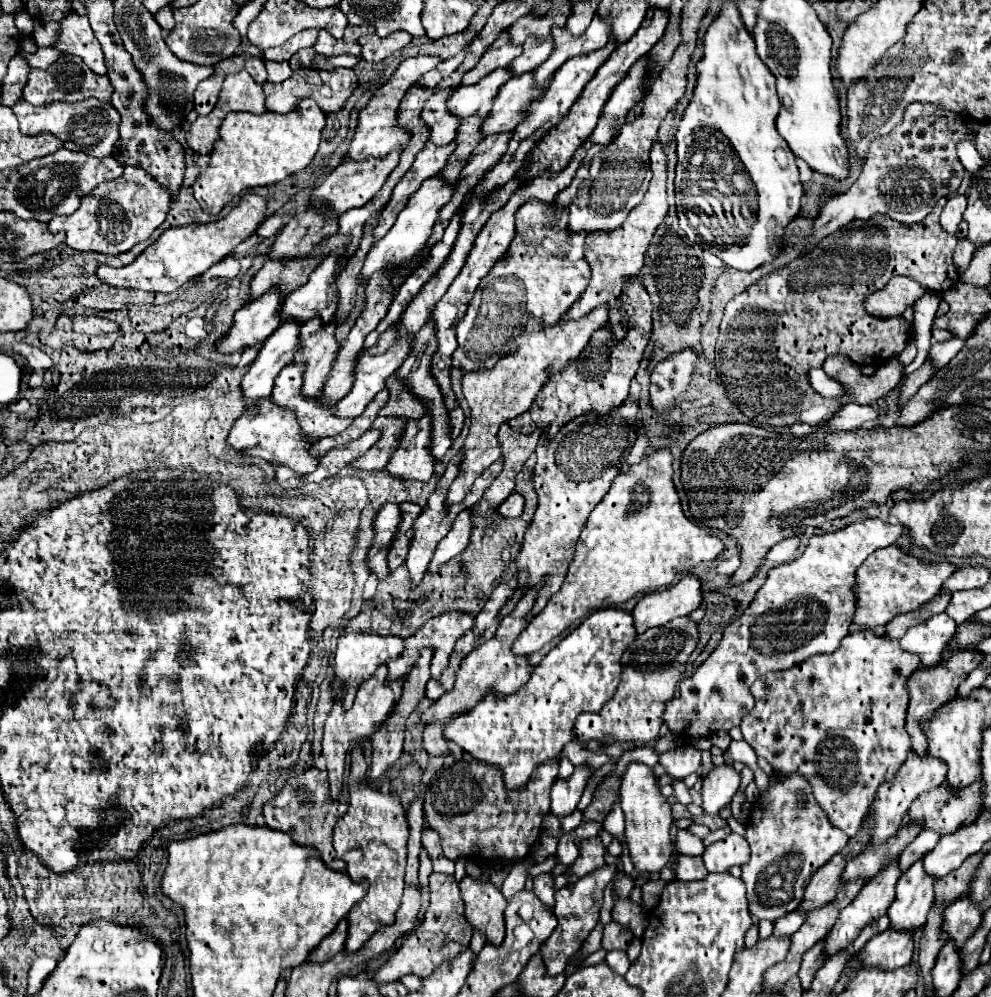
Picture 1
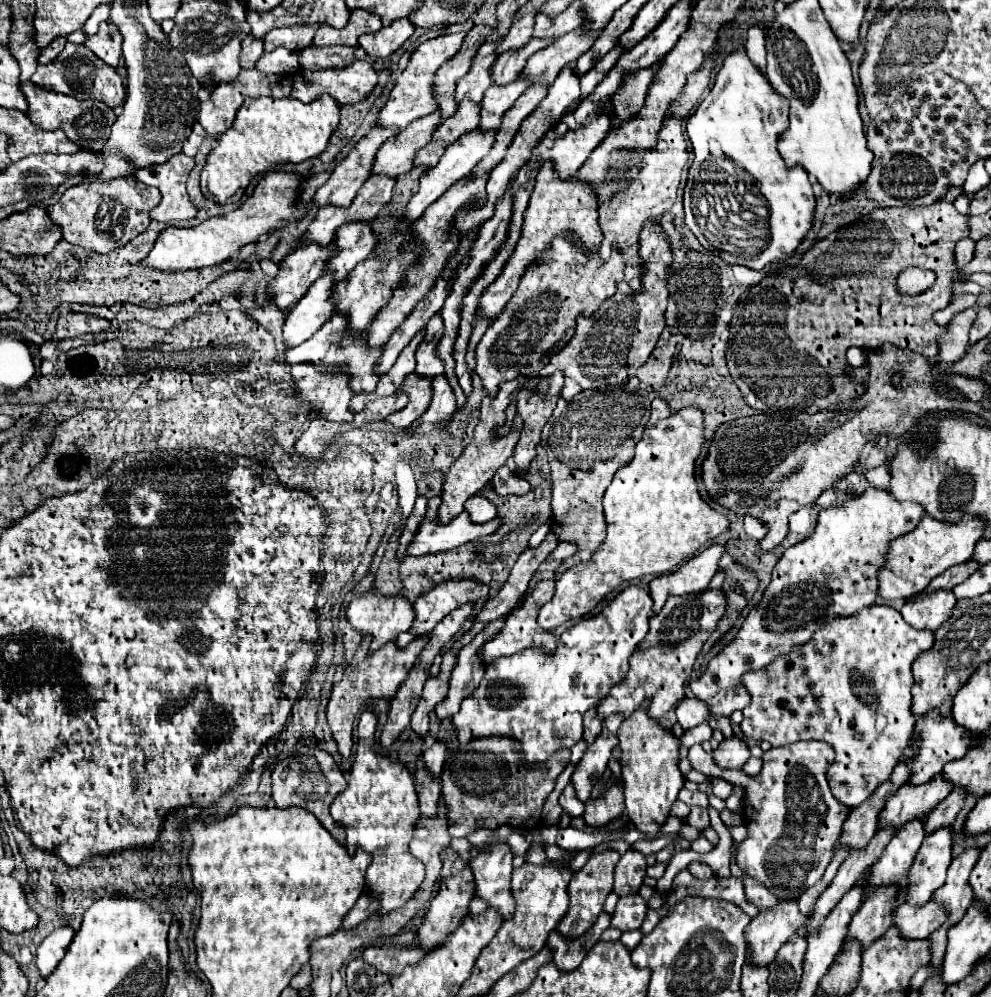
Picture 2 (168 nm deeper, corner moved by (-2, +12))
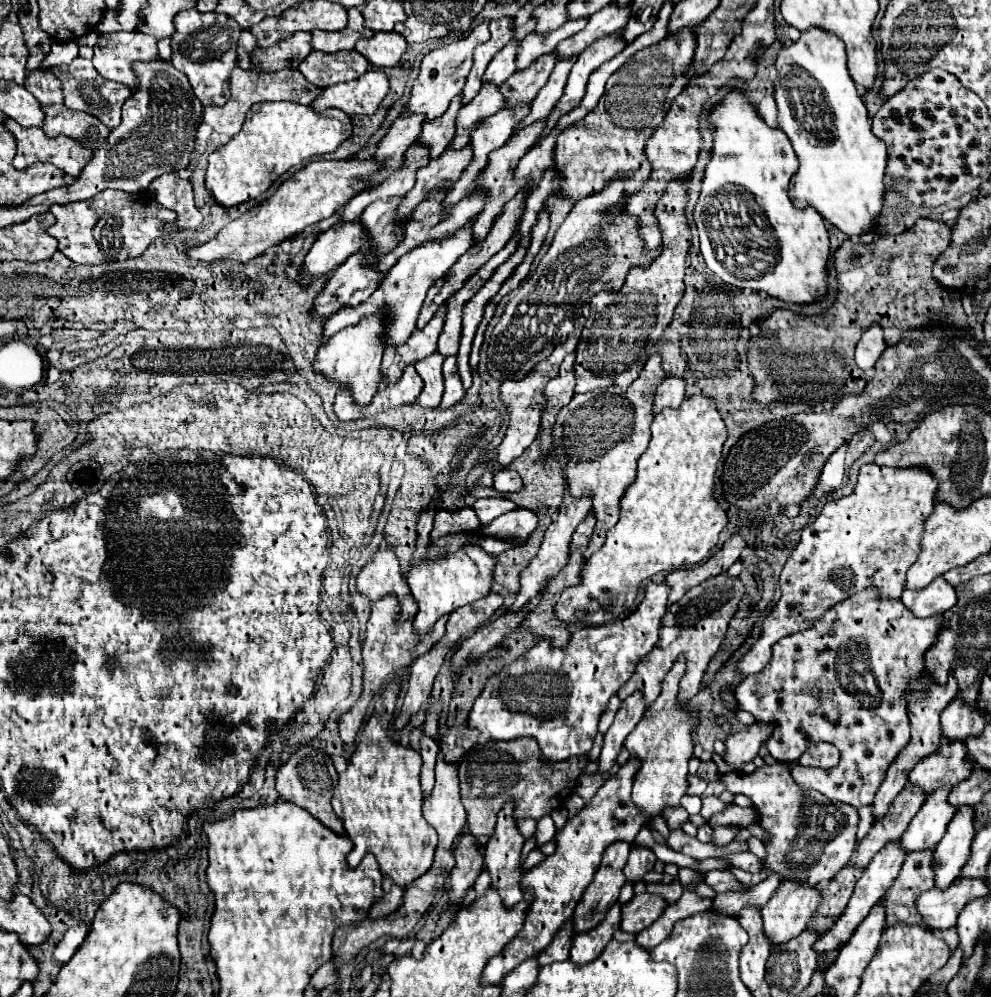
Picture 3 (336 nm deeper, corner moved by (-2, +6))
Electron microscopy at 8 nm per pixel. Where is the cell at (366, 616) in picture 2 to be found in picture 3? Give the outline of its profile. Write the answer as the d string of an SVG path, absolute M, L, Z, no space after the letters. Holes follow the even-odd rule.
M384 542L380 546L380 550L376 552L374 560L358 574L356 586L358 586L358 592L364 598L368 598L372 604L388 594L396 594L396 598L400 598L398 624L412 620L418 612L412 592L408 590L408 584L400 574L400 566L398 566L392 550L388 550Z

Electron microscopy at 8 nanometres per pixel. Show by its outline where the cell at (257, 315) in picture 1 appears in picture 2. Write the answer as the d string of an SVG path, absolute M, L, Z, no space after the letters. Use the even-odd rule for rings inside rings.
M306 244L298 246L280 262L278 276L268 284L268 294L276 298L280 310L288 310L308 292L310 284L324 274L324 264L328 264L330 254L332 244Z

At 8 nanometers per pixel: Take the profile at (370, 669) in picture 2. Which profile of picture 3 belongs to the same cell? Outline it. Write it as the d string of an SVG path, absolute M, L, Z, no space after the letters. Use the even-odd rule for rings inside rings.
M382 598L380 602L376 602L372 606L372 614L370 614L370 620L366 624L366 634L364 634L364 642L362 642L362 662L364 662L362 694L348 712L338 716L338 730L340 730L340 738L344 744L350 744L354 740L372 696L376 694L376 690L380 690L380 682L384 682L390 674L410 666L418 656L426 654L444 636L446 618L436 622L436 626L432 628L430 634L426 634L424 638L416 638L416 634L412 634L412 622L404 622L404 626L396 626L396 614L398 612L400 612L400 606L396 602L396 598Z

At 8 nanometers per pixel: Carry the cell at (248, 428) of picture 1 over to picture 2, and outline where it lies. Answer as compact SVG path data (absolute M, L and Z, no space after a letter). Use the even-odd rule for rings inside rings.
M294 364L292 378L296 382L296 390L302 400L310 402L312 408L320 406L320 416L326 416L332 422L352 422L354 412L350 410L350 398L354 396L350 388L350 374L348 368L342 364L338 368L324 366L324 364Z

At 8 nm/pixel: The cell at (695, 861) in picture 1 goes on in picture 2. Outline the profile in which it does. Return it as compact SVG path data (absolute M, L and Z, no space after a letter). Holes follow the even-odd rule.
M692 862L692 864L688 866L688 870L692 872L692 876L696 876L696 878L700 878L700 880L706 880L706 878L712 878L712 876L714 876L712 868L710 868L708 864L704 864L704 862Z

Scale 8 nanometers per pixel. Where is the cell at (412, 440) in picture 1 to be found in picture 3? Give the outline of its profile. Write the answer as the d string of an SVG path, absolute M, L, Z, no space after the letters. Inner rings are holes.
M448 356L444 360L444 396L440 402L440 410L448 410L454 404L458 404L464 398L464 388L462 388L462 380L458 376L458 368L456 368L456 356Z

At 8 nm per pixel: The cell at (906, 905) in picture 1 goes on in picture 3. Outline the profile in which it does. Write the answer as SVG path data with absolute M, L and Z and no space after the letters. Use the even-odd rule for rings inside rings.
M960 808L950 820L944 838L934 848L934 888L948 888L956 874L960 874L960 866L968 860L968 850L974 838L972 826L972 808Z

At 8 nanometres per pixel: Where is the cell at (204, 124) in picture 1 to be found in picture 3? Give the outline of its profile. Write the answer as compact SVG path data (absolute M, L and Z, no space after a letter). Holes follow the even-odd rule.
M236 68L232 72L230 86L232 86L232 98L224 106L220 106L220 108L218 106L206 106L204 108L204 122L208 126L212 126L214 132L226 134L226 136L234 136L234 134L238 134L242 130L246 112L256 102L290 100L290 102L296 102L296 104L310 104L316 98L316 94L320 94L320 88L316 88L308 80L304 80L304 76L298 70L278 70L278 72L256 74L252 70L240 70L240 68Z

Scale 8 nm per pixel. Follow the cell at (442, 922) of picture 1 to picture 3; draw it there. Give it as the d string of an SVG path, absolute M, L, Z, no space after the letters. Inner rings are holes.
M462 832L456 840L456 846L452 852L456 858L456 866L450 872L450 888L448 888L448 898L450 898L452 906L462 902L466 892L470 888L474 888L474 882L484 868L484 860L482 860L478 848L480 846L478 846L476 838L470 836L468 832Z

